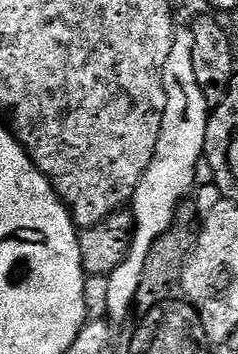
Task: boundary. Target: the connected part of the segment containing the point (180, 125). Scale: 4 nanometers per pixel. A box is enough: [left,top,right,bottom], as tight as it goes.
[107,29,210,323]

